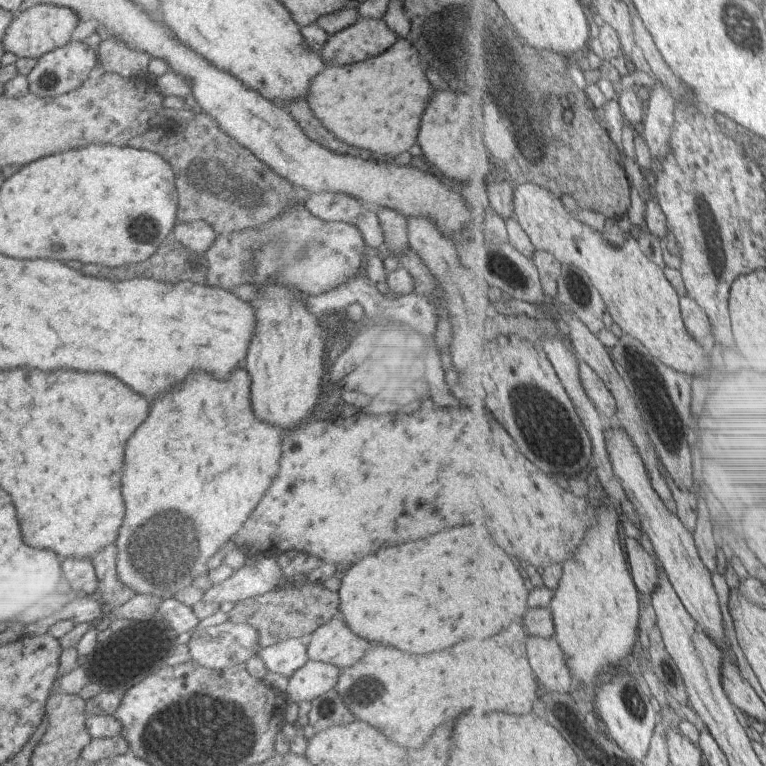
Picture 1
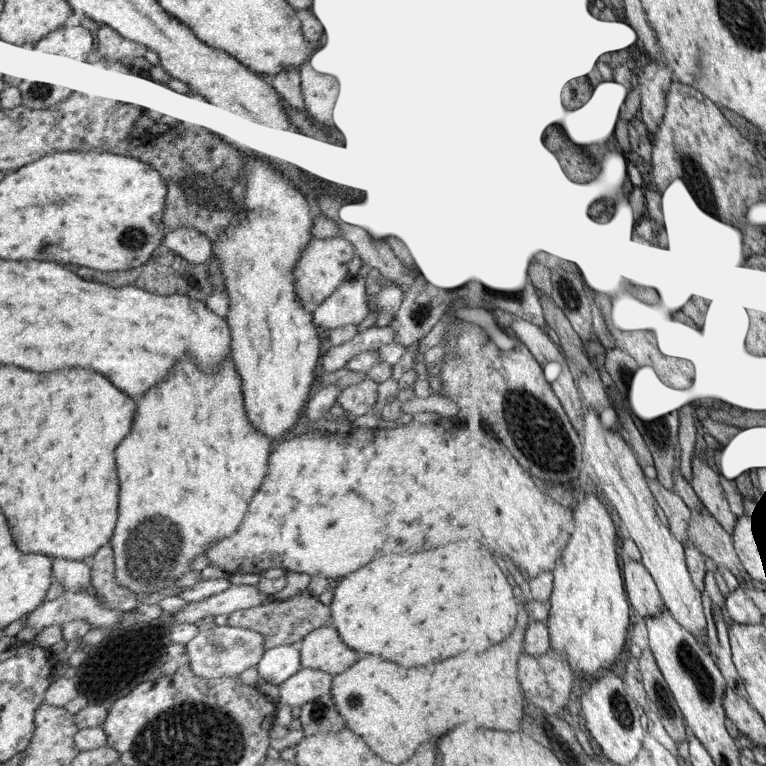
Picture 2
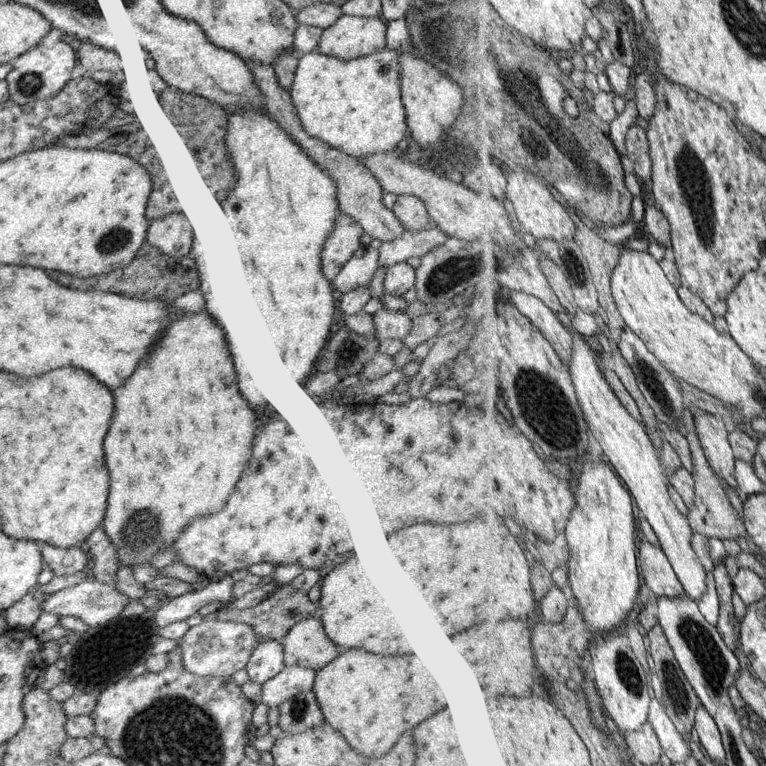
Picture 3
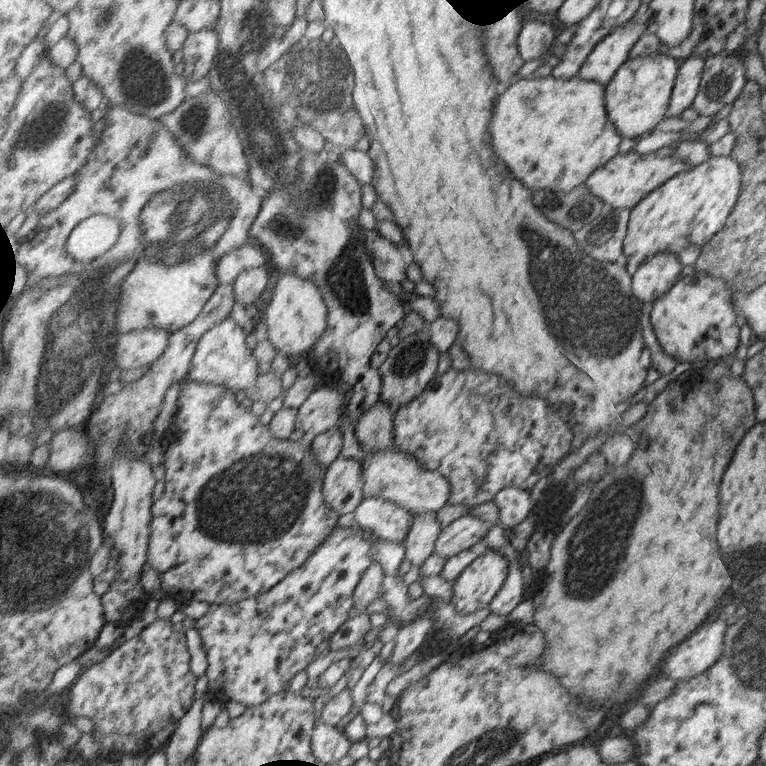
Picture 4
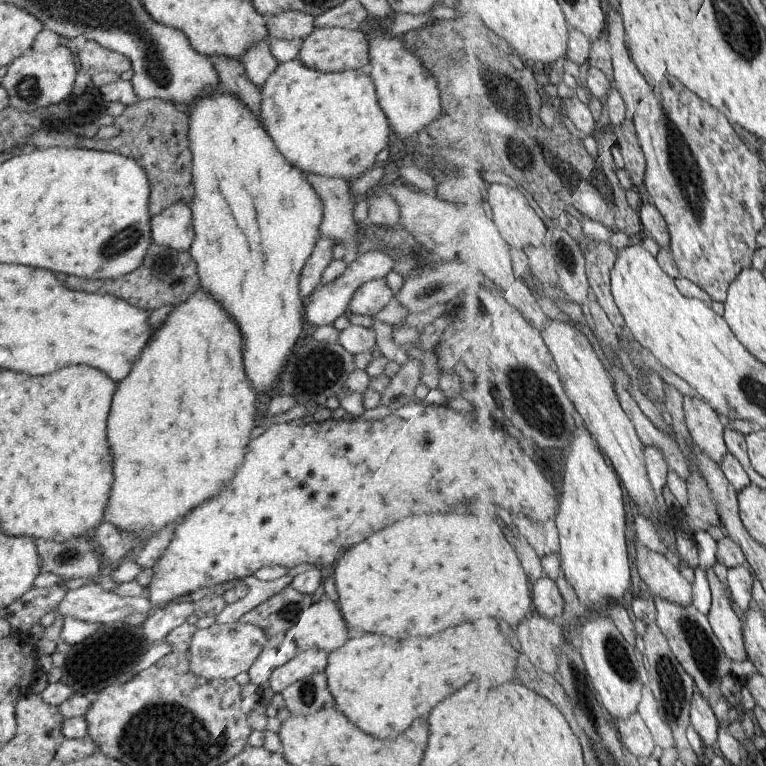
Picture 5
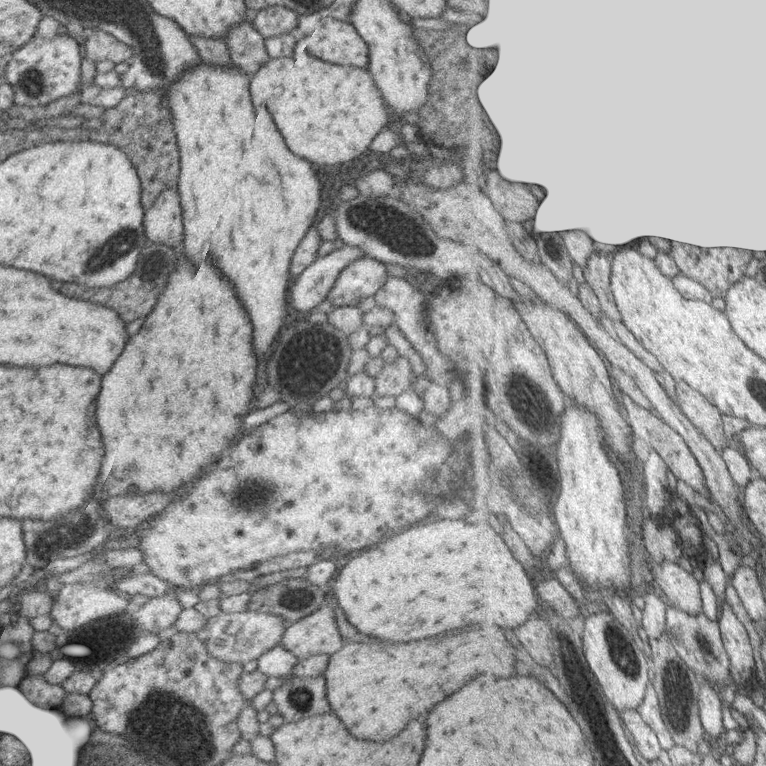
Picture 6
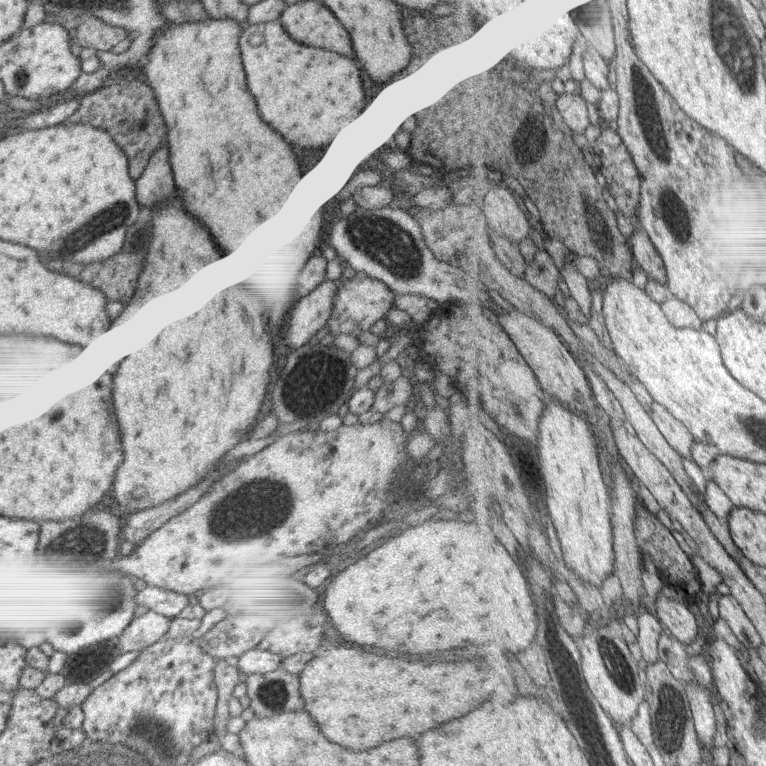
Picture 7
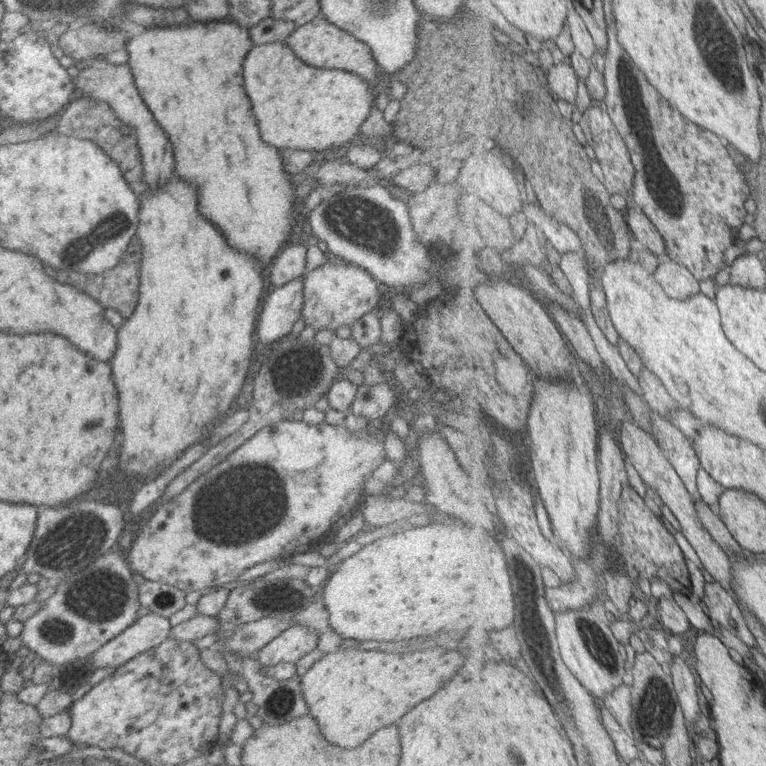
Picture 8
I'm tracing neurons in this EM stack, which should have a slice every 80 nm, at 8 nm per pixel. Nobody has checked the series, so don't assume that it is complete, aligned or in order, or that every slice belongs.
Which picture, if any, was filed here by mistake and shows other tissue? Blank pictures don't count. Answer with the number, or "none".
4

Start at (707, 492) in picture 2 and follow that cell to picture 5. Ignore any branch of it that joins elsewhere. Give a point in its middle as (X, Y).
(704, 421)

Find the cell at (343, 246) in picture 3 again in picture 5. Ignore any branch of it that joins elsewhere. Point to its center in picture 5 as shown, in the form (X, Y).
(309, 278)

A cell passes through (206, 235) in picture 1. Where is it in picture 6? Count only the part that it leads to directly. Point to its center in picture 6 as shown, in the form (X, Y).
(162, 223)

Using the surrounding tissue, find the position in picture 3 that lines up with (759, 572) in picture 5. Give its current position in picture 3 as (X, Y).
(762, 576)

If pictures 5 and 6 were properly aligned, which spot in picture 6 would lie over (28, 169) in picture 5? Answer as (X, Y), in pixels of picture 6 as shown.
(34, 166)

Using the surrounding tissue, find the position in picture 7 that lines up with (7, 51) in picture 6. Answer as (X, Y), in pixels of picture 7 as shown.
(3, 43)

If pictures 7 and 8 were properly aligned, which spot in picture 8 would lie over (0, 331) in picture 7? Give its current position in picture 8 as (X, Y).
(19, 337)

